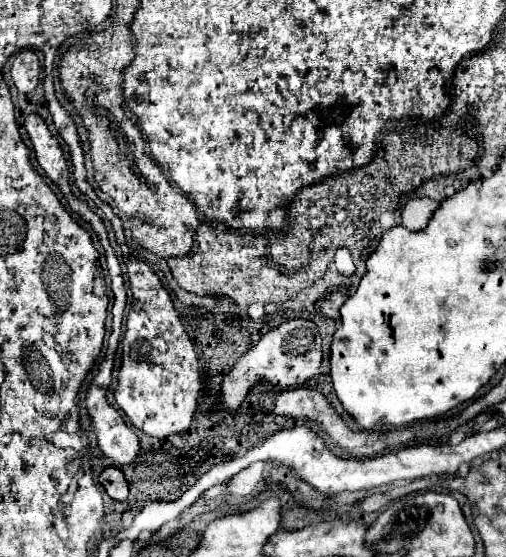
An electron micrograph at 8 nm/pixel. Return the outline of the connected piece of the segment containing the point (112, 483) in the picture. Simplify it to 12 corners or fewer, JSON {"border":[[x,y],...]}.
{"border":[[118,467],[100,473],[106,493],[124,501],[128,483]]}

